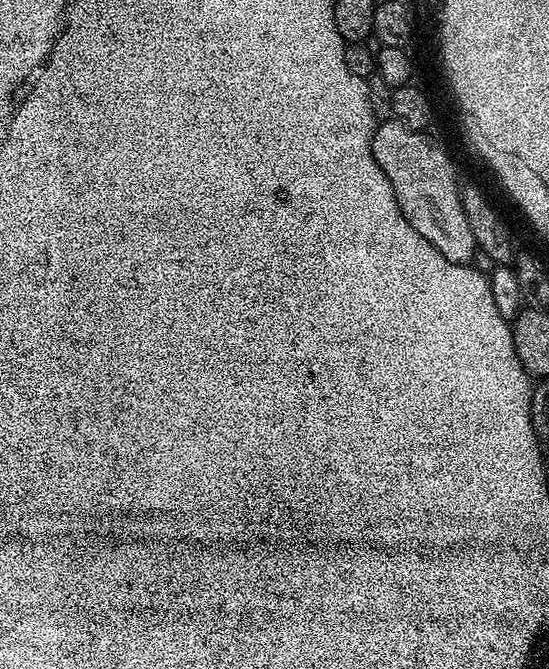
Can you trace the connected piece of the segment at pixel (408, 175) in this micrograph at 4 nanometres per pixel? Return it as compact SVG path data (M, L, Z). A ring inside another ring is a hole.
M388 118L385 124L377 123L372 133L372 153L374 162L382 166L382 174L390 178L390 186L394 186L394 198L410 226L442 254L455 264L468 264L472 255L477 255L476 239L470 230L470 222L466 222L466 210L458 196L457 190L452 187L452 172L449 171L448 160L445 160L445 149L439 147L432 140L427 140L424 132L416 132L406 127L395 118Z

